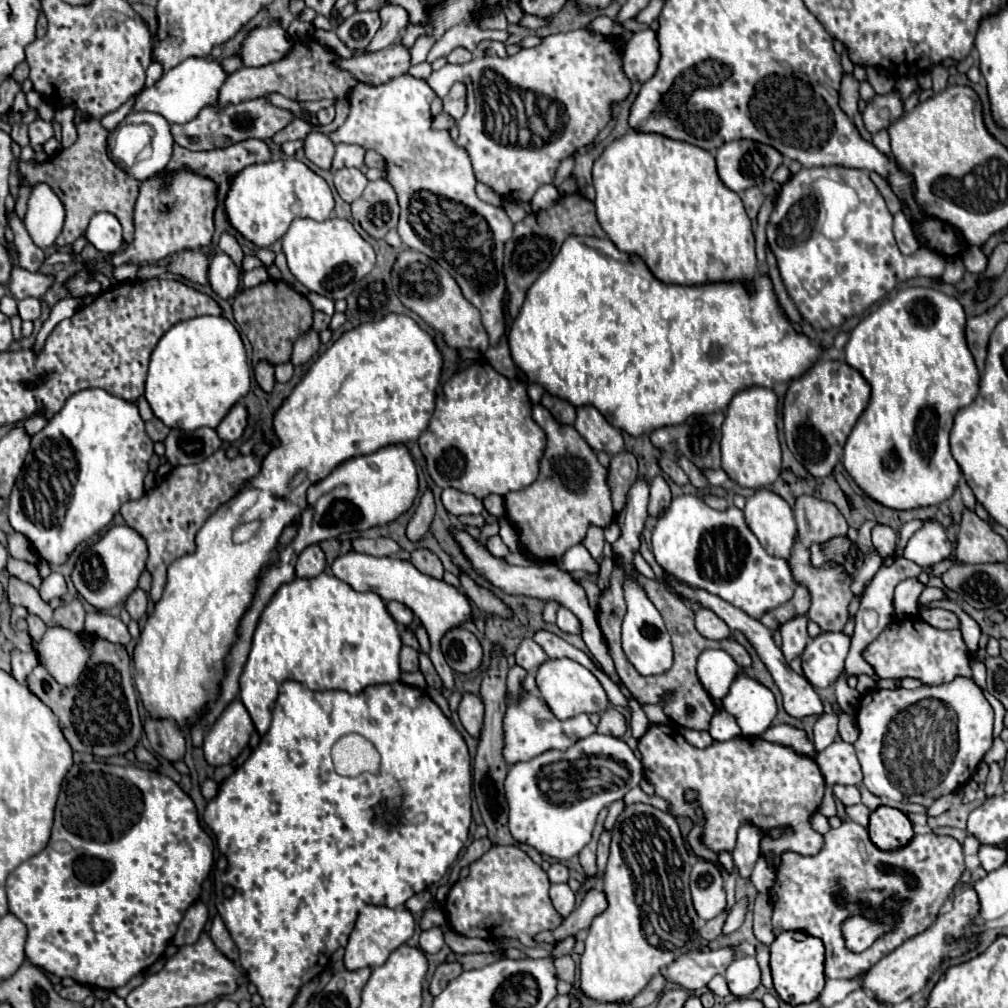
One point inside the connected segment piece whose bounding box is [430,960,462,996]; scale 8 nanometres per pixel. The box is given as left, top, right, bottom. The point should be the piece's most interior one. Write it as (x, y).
(446, 971)

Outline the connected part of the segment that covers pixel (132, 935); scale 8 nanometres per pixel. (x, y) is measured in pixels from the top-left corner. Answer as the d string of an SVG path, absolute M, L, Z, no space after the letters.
M88 762L88 764L74 764L70 772L64 778L62 792L56 804L56 816L52 826L52 836L48 846L32 856L30 860L22 862L6 882L8 892L8 906L10 912L14 912L28 928L28 940L26 940L26 956L36 966L42 966L46 972L52 972L60 978L74 978L80 984L86 984L90 988L102 988L102 990L116 990L124 986L132 976L144 972L148 966L152 966L166 950L168 942L178 930L178 924L182 920L182 914L186 908L198 900L200 886L204 878L211 872L214 864L214 842L208 836L200 822L194 808L194 802L190 796L168 776L152 770L142 770L136 766L112 766L104 762Z

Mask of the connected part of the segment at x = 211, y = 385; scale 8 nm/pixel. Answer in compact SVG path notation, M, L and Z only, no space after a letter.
M196 316L174 324L156 344L146 378L146 400L156 418L170 428L216 428L228 410L250 390L244 342L224 316Z

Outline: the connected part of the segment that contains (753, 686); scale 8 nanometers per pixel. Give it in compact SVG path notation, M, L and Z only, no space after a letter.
M744 672L734 678L728 694L722 698L722 706L736 718L744 736L760 736L778 712L774 694Z

